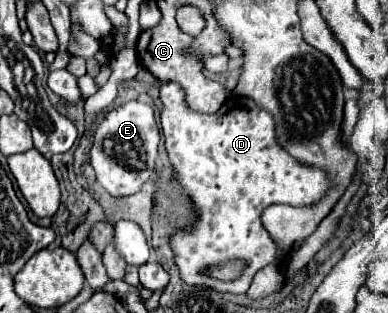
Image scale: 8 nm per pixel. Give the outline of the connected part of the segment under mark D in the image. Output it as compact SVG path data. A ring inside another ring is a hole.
M177 83L161 85L161 93L159 93L159 97L161 97L161 101L163 101L163 111L161 111L161 129L163 129L163 135L165 135L165 149L167 149L167 153L169 153L169 159L171 159L171 163L173 163L173 167L175 167L177 181L181 183L185 195L191 195L191 199L195 201L195 207L199 209L199 223L197 223L197 227L191 229L189 233L177 233L177 235L171 237L171 249L173 249L173 253L175 253L175 261L177 261L177 267L179 267L181 279L183 279L185 283L189 283L189 285L203 285L203 287L211 287L211 289L217 289L217 291L245 293L245 291L249 289L249 285L251 285L253 275L255 275L261 267L269 265L269 263L277 257L277 245L275 245L275 241L271 239L271 235L267 233L267 229L265 229L263 223L261 223L261 213L263 213L263 209L265 209L267 205L271 205L271 203L311 205L313 201L319 201L319 199L325 195L327 187L329 187L327 175L325 175L325 171L321 171L321 169L305 167L305 165L297 163L297 161L295 161L287 151L283 151L281 147L277 147L277 145L275 145L275 131L273 131L273 129L275 129L273 117L271 117L267 111L259 109L259 107L257 107L253 101L249 101L249 99L245 101L247 109L225 109L223 115L221 115L221 113L215 113L215 115L211 117L211 115L201 115L201 113L191 111L191 109L185 105L185 101L183 101L183 91L181 91L181 87L179 87ZM227 261L243 261L243 263L245 263L243 273L241 273L237 279L233 279L233 281L221 281L221 279L213 279L213 277L209 277L209 275L203 273L205 267L211 267L211 265L217 265L217 263L223 265L223 263L227 263Z

